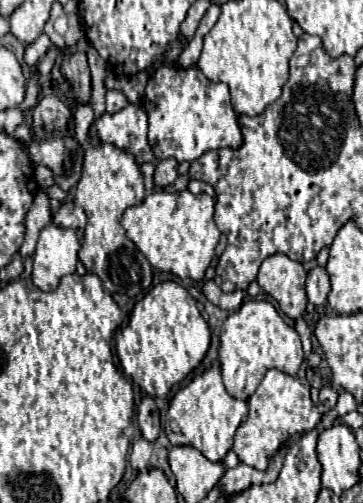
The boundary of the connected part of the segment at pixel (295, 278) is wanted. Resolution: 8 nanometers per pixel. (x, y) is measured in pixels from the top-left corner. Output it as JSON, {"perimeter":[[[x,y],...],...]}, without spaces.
{"perimeter":[[[286,254],[268,256],[258,270],[258,284],[264,292],[274,296],[280,310],[296,320],[306,308],[306,270],[300,262],[290,260]]]}

